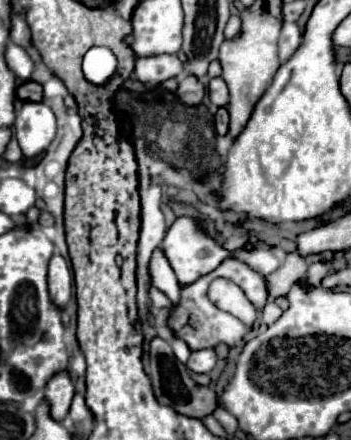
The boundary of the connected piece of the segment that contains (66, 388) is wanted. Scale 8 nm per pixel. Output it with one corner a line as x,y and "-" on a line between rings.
66,371
54,375
46,383
44,401
50,401
50,417
54,417
54,421
64,421
64,417
70,411
72,397
74,397
74,383
70,381

